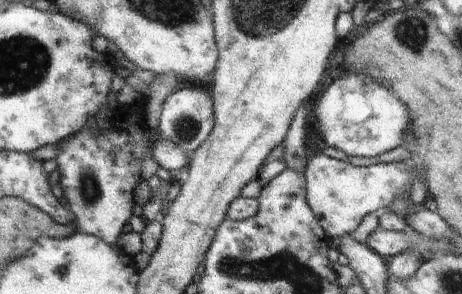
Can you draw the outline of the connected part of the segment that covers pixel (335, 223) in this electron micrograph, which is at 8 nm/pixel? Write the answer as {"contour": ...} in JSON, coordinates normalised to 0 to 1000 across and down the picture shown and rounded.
{"contour":[[[671,517],[660,585],[667,701],[714,813],[760,799],[786,735],[846,714],[842,694],[861,656],[887,656],[894,616],[881,568],[898,575],[913,612],[911,578],[903,565],[890,544],[874,558],[825,551],[794,568],[766,565],[699,520]]]}

